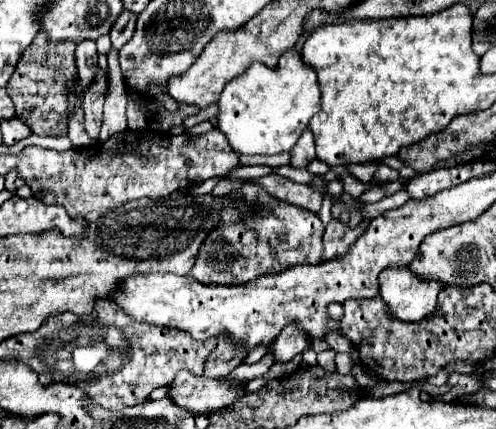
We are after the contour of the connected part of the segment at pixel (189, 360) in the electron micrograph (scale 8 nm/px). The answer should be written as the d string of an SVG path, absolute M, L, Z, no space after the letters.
M125 320L125 322L129 322L125 324L127 326L125 332L127 332L133 354L121 368L121 406L145 402L155 388L167 386L169 380L173 380L173 376L177 376L177 372L181 370L203 374L205 362L217 346L217 340L193 340L189 332L181 332L175 328L133 324L131 320Z

